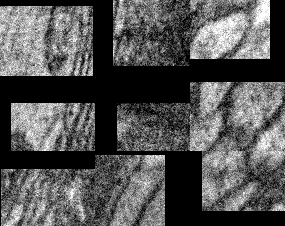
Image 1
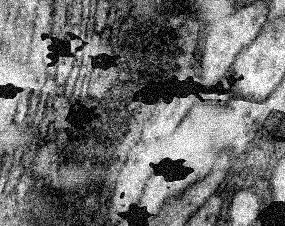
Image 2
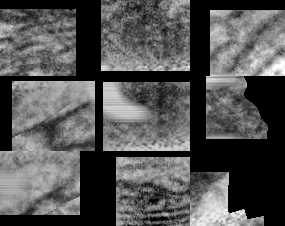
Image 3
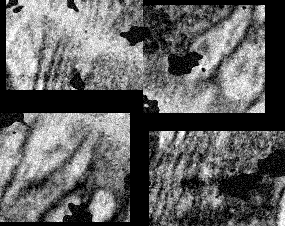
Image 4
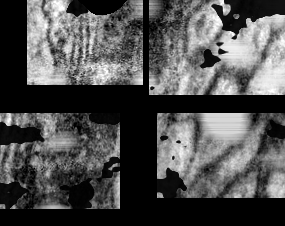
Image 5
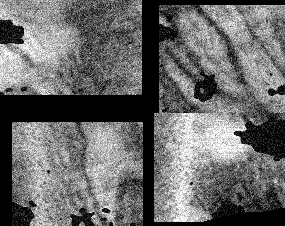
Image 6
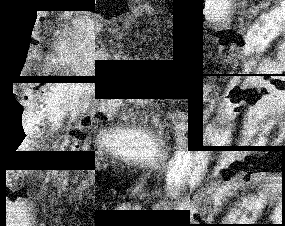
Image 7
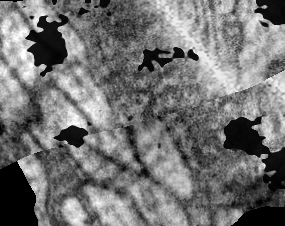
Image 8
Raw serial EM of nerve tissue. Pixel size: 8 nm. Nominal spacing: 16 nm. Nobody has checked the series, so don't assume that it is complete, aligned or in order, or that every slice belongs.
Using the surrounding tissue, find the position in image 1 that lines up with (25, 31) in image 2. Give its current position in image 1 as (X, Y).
(23, 49)

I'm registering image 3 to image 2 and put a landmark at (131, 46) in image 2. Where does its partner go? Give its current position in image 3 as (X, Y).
(138, 30)

